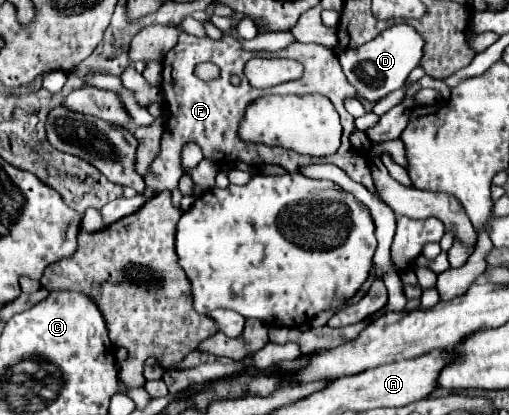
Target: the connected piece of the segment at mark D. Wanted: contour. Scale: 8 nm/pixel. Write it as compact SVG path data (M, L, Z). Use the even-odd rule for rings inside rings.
M394 24L380 32L374 40L358 46L358 50L344 50L338 58L348 82L356 88L358 98L378 101L389 93L401 88L408 78L408 74L420 66L424 42L422 36L410 24ZM376 86L380 86L378 99L376 99ZM370 88L370 90L368 90Z

